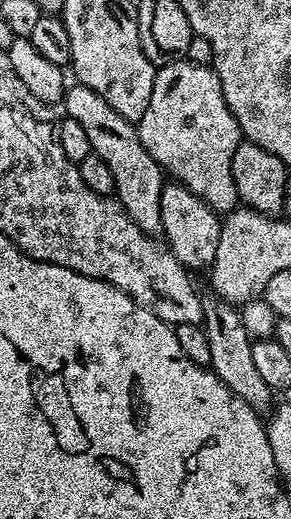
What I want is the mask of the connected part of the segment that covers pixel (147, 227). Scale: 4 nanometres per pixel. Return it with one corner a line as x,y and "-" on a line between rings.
72,83
64,92
61,101
66,119
78,122
89,138
93,152
108,164
115,183
115,196
119,204
137,222
139,229
148,234
162,233
161,226
161,190
165,183
165,173
159,163
152,158
149,150
141,146
138,127
132,121
121,118
101,94
93,94
89,86

